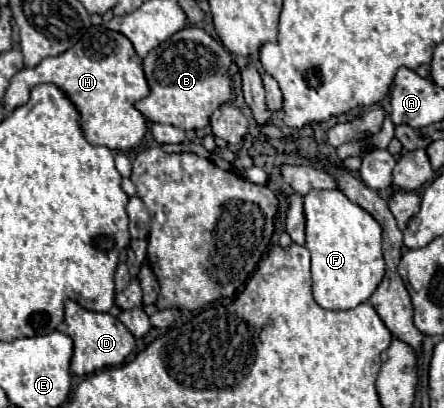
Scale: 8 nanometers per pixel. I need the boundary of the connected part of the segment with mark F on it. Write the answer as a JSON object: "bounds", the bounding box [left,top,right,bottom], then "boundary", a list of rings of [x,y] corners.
{"bounds":[305,189,385,309],"boundary":[[[339,189],[311,191],[305,195],[307,249],[311,251],[313,299],[323,309],[353,309],[365,303],[385,275],[381,225]]]}

